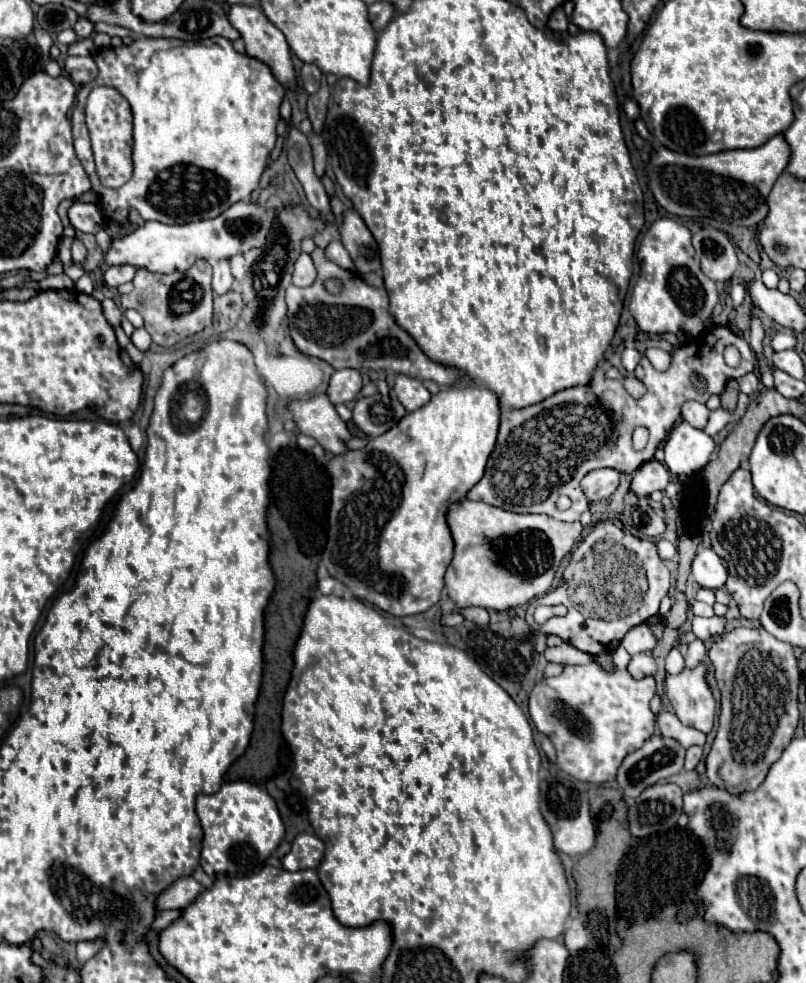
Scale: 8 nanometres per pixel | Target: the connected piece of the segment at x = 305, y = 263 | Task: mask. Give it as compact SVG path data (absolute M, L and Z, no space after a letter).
M301 253L301 257L295 263L293 271L293 283L299 287L309 287L315 281L315 265L307 253Z

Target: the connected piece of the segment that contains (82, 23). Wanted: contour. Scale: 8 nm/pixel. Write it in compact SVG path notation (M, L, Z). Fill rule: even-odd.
M79 19L79 21L77 21L77 25L75 25L73 29L75 29L75 33L77 33L77 37L79 37L79 39L87 39L87 37L91 37L91 35L93 35L95 25L93 25L91 21L87 21L87 19Z

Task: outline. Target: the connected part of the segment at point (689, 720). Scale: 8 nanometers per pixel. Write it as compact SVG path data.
M699 663L695 669L683 669L679 675L667 675L667 697L675 709L675 715L683 725L709 733L715 721L715 699L705 683L705 665Z

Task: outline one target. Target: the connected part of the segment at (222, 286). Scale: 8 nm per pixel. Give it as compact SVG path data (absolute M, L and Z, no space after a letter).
M217 261L213 263L213 291L215 293L227 293L231 289L233 275L231 275L231 261Z

